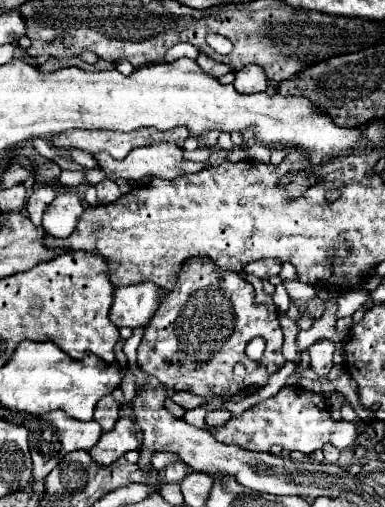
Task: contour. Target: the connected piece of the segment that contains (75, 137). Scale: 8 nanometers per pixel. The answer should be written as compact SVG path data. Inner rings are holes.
M140 128L138 132L106 132L106 130L68 130L62 136L52 136L52 144L64 150L84 150L90 154L108 152L116 160L124 160L130 150L166 140L166 132L154 128Z

